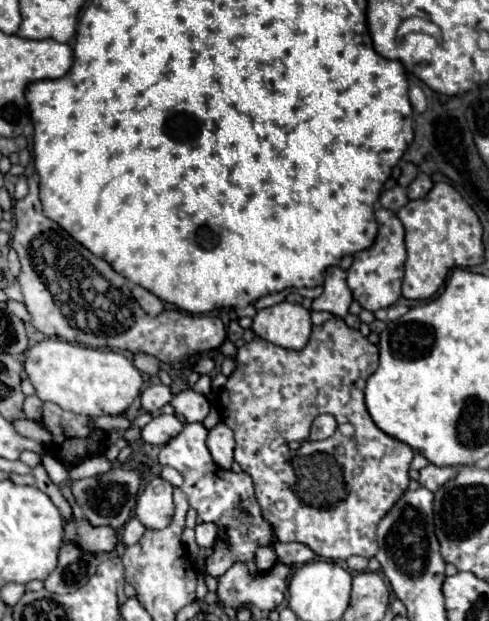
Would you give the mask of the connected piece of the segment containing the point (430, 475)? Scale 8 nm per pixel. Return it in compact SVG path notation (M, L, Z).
M428 464L426 468L420 470L420 486L428 488L430 492L436 492L442 484L446 484L448 480L452 480L456 476L458 468L440 468L440 466L434 466L434 464Z

